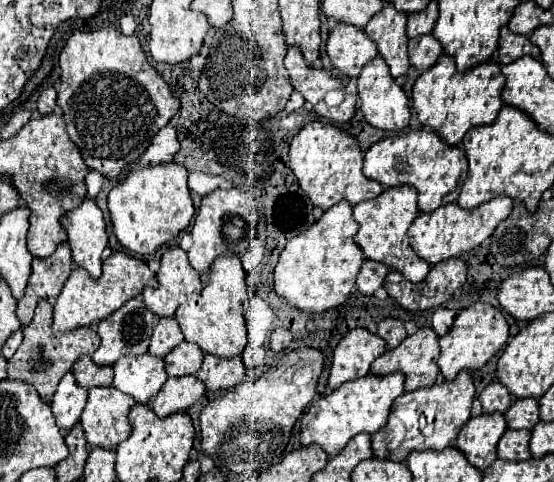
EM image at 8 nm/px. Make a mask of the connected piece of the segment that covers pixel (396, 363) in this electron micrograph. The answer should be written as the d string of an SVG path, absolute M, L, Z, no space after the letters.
M419 328L415 334L407 336L397 348L381 354L371 364L371 372L373 374L391 374L391 372L399 370L399 372L405 374L405 390L417 390L417 388L435 384L435 378L439 374L437 358L439 358L439 338L437 338L437 334L431 328Z

